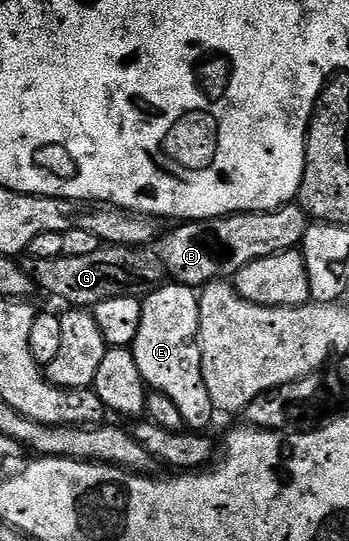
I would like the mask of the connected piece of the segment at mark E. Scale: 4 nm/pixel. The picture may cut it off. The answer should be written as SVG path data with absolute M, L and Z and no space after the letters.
M166 283L163 289L150 293L141 302L142 314L138 330L128 353L133 368L142 381L146 380L155 393L162 393L182 411L187 418L198 421L212 413L201 384L190 378L190 365L186 362L186 344L191 344L198 324L198 303L193 288L186 285Z

